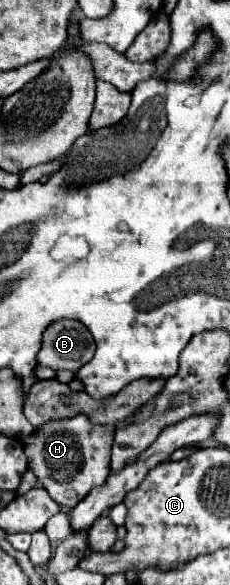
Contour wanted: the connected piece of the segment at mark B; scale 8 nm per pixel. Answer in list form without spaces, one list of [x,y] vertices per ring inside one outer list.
[[[62,319],[44,331],[38,363],[54,371],[78,371],[94,357],[94,351],[96,345],[90,331],[80,321]]]

